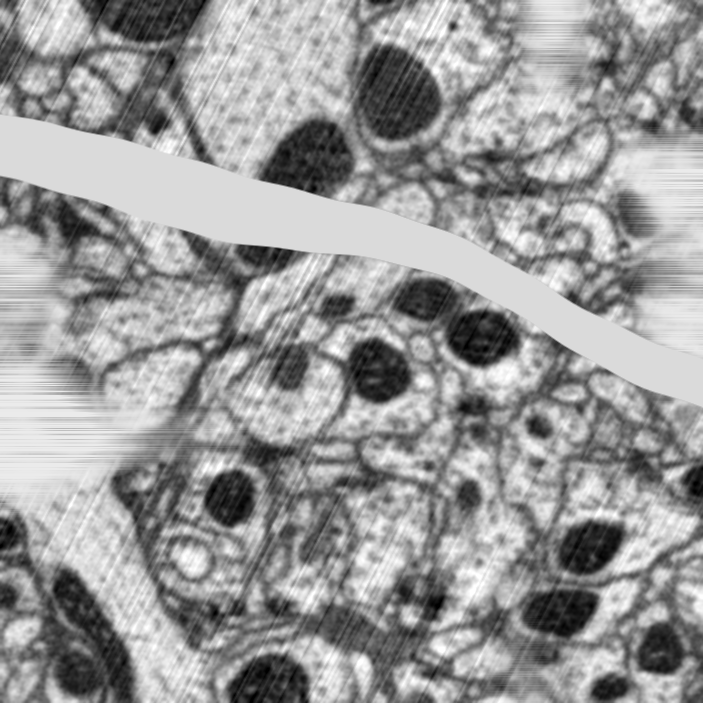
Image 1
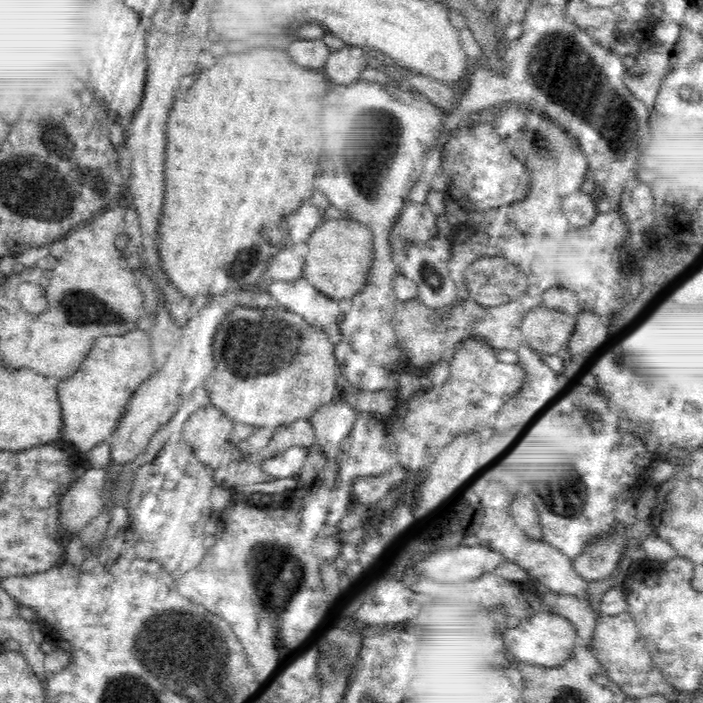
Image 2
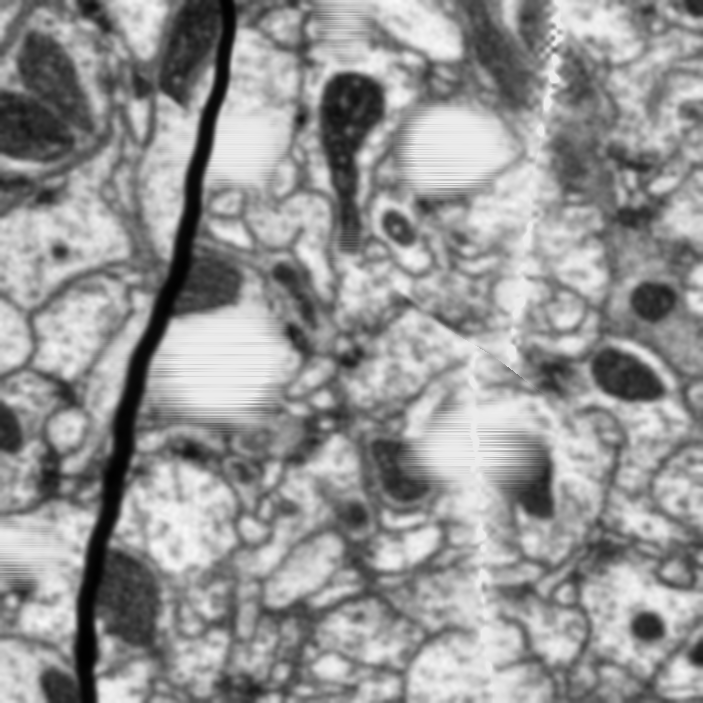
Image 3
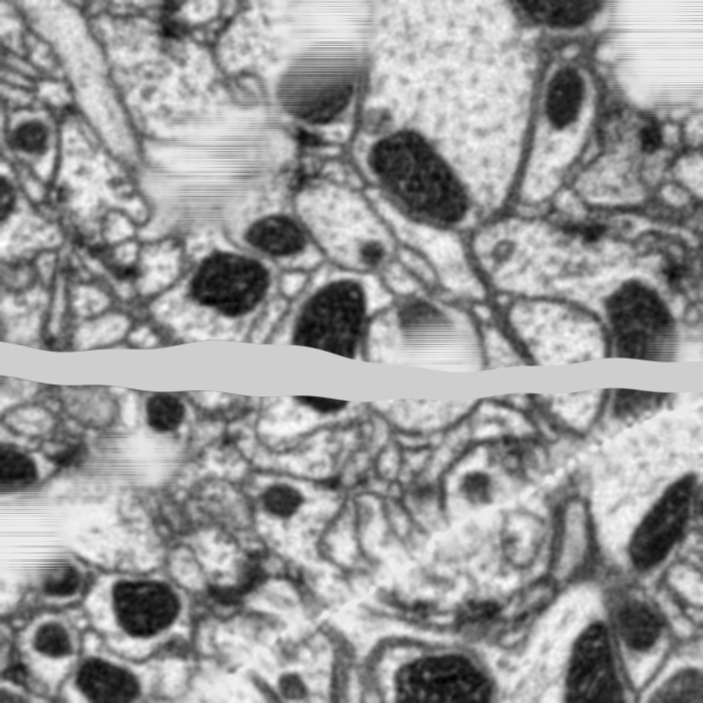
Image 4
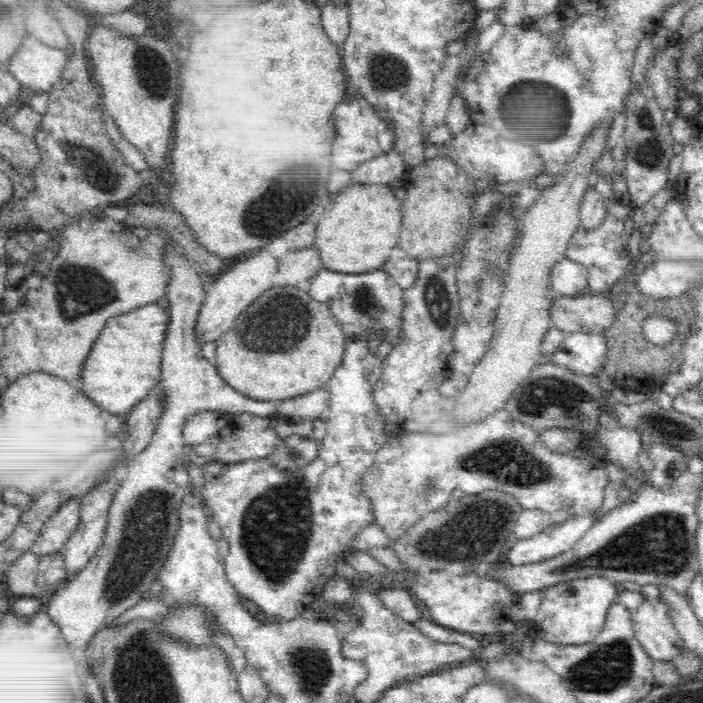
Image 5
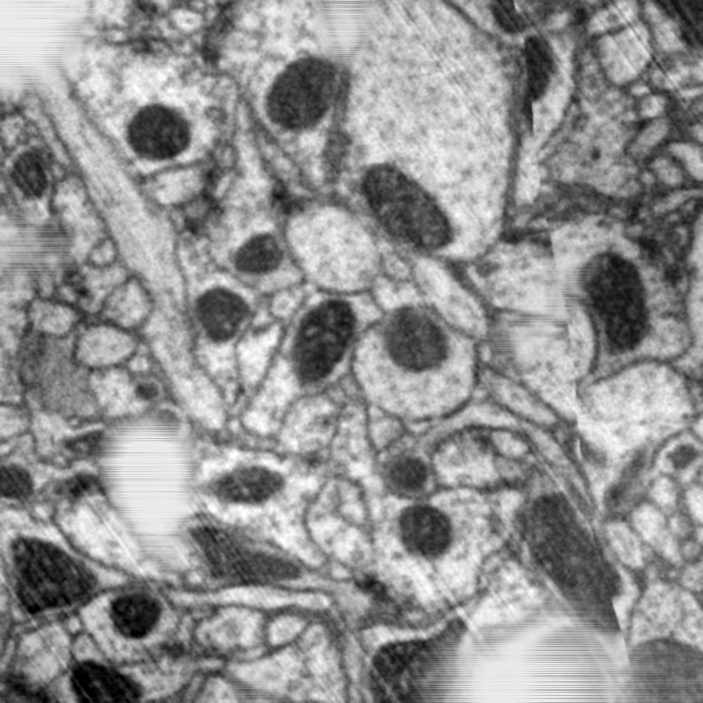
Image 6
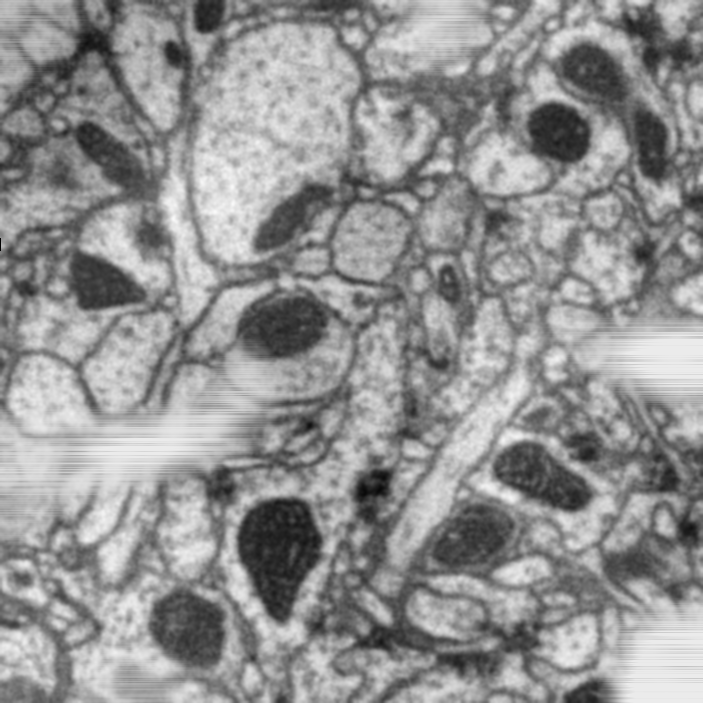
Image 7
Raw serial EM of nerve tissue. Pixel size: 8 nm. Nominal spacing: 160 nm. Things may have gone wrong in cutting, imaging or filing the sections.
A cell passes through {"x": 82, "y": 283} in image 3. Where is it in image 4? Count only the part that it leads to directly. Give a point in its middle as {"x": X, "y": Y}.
{"x": 570, "y": 348}

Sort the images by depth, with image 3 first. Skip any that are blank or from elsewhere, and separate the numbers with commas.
3, 2, 7, 5, 6, 4, 1

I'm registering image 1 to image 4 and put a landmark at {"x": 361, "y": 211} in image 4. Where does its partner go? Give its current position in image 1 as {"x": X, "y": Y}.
{"x": 339, "y": 262}

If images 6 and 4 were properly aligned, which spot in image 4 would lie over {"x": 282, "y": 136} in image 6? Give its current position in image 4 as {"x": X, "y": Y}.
{"x": 303, "y": 117}

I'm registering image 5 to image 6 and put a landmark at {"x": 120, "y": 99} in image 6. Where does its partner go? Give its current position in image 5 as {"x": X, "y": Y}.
{"x": 571, "y": 75}

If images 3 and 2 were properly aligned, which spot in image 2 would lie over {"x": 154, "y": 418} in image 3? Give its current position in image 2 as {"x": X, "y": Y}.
{"x": 228, "y": 484}

